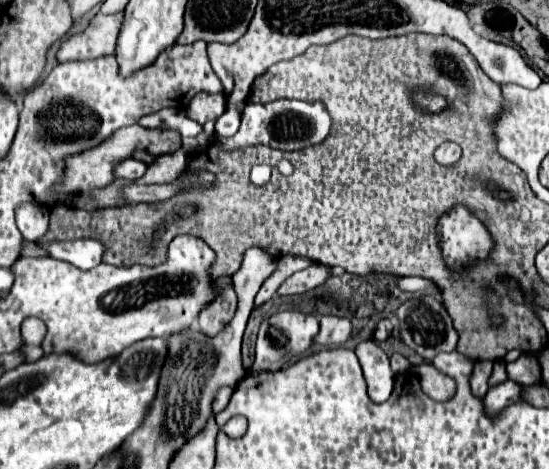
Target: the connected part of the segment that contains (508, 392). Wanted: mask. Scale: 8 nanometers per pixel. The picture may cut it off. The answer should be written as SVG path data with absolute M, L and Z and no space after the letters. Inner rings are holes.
M507 380L507 382L503 382L503 384L497 384L497 386L489 388L487 396L483 398L487 414L493 416L493 414L497 414L499 410L503 410L505 406L519 402L519 400L521 400L521 390L523 390L523 388L521 388L517 382L513 382L513 380Z

